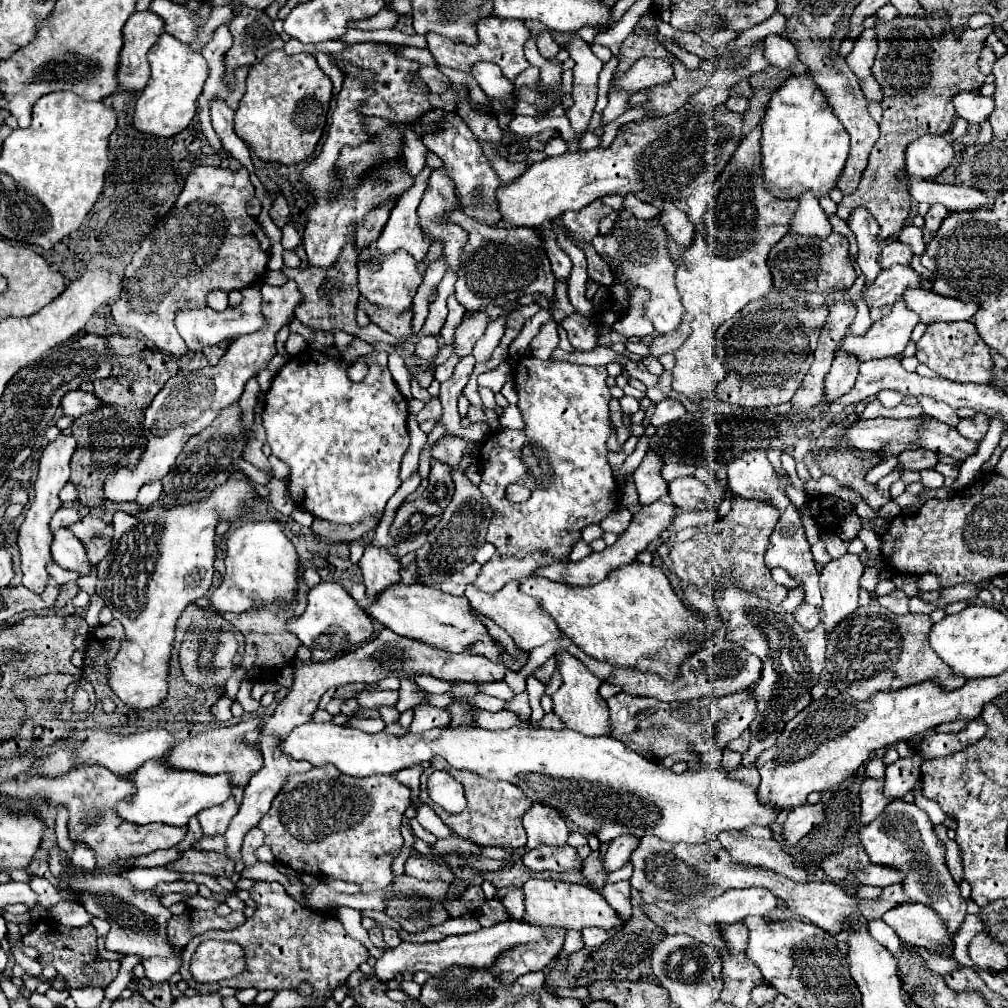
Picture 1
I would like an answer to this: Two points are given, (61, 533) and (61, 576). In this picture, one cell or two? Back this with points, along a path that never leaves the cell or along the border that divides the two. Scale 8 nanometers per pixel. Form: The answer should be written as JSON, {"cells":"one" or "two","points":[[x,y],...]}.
{"cells":"two","points":[[51,556],[56,561],[56,564],[59,564],[62,568],[77,572],[80,575]]}

